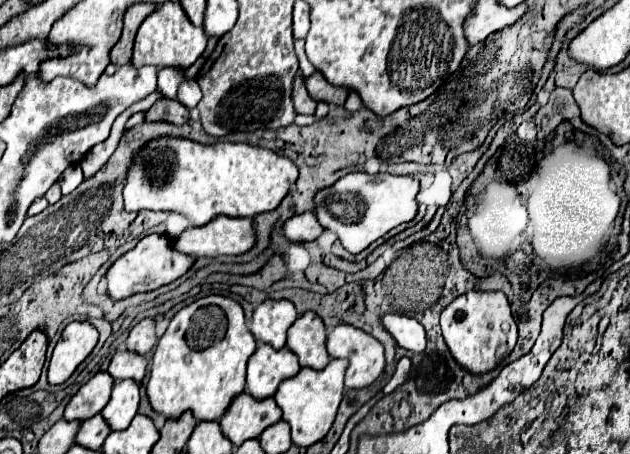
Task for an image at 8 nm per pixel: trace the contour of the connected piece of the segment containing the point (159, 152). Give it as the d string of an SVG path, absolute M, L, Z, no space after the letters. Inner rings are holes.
M158 138L144 146L128 172L124 186L126 210L168 210L188 216L196 226L216 216L254 218L278 208L298 180L298 168L288 156L250 144L202 146L192 140Z

